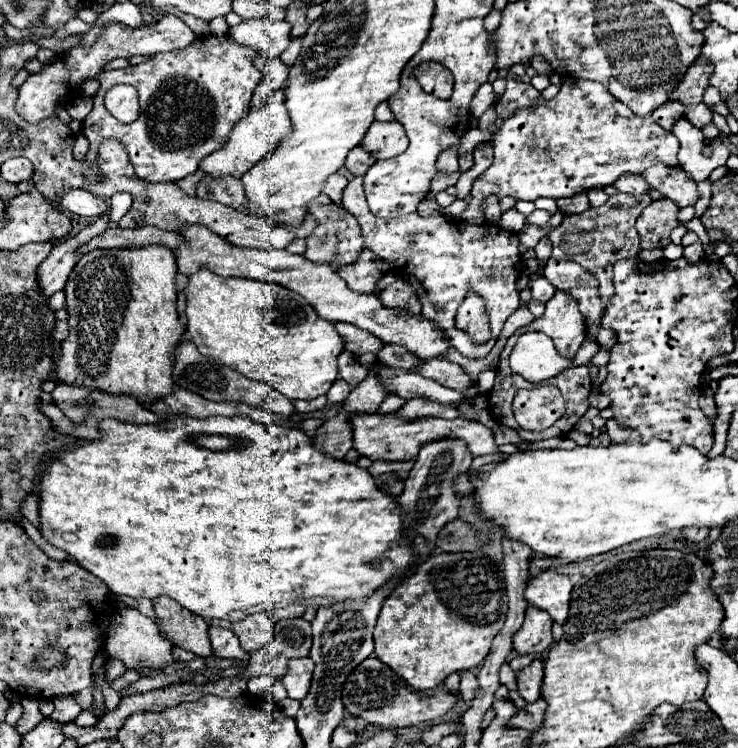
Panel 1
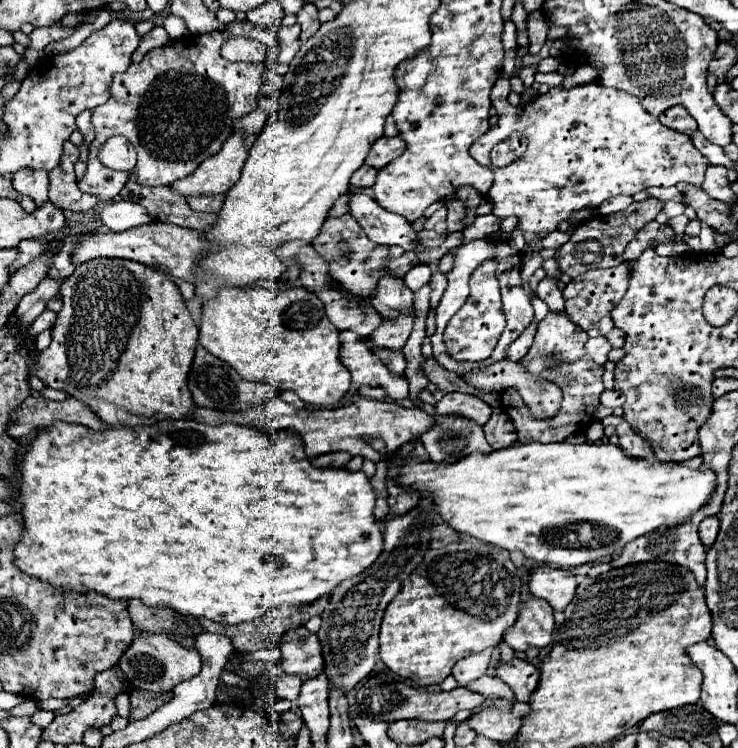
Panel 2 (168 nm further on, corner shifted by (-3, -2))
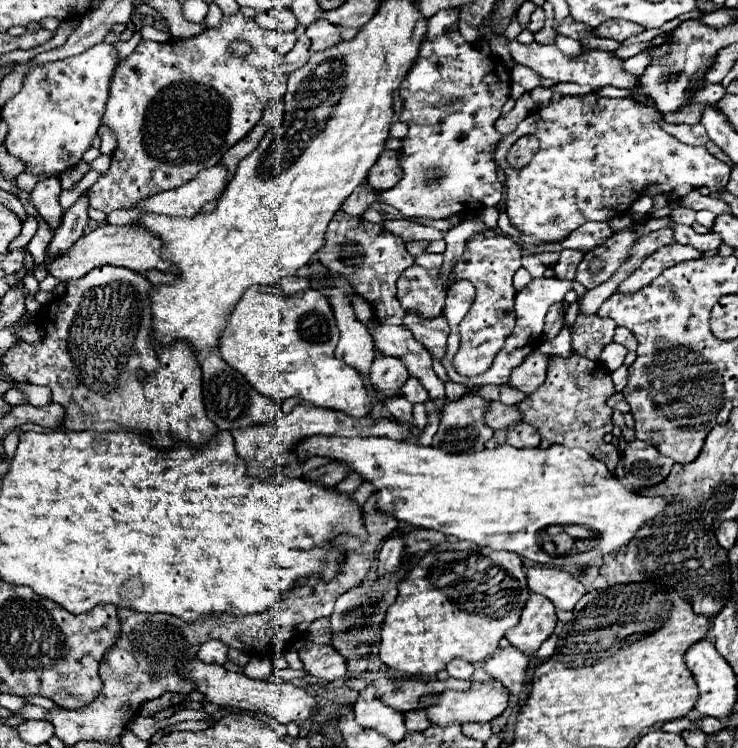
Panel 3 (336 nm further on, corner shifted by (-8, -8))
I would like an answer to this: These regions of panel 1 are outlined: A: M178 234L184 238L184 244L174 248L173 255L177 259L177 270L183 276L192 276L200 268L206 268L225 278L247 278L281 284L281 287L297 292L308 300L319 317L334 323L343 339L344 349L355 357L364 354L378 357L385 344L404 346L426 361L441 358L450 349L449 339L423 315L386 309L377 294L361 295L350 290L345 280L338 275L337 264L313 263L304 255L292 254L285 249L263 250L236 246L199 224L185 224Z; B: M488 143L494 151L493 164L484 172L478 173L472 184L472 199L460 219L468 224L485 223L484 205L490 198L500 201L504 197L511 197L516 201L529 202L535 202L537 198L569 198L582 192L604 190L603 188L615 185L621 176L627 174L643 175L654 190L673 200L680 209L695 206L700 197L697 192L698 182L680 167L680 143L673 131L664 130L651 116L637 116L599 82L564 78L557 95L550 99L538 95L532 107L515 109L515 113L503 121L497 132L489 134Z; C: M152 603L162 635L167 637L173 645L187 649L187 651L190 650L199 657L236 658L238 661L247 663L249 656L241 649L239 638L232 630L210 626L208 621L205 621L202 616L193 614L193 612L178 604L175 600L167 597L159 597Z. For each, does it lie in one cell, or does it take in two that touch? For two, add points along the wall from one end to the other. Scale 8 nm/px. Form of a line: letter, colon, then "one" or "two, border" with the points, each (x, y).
A: two, border (334, 323), (351, 323), (362, 330), (372, 333), (384, 344)
B: two, border (679, 167), (669, 167), (659, 162), (649, 167), (643, 174)
C: two, border (210, 626), (207, 631), (213, 656)

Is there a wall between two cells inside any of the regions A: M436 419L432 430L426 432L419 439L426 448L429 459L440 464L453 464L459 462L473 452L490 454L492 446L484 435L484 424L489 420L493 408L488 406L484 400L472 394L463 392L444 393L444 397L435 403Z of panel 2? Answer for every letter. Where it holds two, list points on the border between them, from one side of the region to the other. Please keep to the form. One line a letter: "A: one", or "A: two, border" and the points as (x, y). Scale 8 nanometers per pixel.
A: two, border (438, 414), (462, 416), (482, 427)

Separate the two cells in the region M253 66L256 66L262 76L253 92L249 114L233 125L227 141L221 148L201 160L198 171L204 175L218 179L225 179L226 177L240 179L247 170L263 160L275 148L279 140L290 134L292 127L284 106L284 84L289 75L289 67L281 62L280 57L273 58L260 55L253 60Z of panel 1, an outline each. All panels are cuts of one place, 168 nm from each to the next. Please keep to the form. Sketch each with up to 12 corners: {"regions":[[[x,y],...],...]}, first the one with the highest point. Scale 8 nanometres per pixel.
{"regions":[[[280,57],[253,60],[262,76],[250,109],[263,107],[273,92],[284,88],[289,67]],[[284,88],[233,125],[198,171],[240,179],[292,127]]]}

